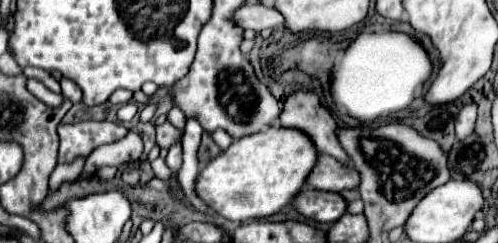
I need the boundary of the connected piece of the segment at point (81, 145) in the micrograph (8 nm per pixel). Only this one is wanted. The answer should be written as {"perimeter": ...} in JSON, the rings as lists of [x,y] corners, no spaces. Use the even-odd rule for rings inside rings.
{"perimeter":[[[79,122],[59,124],[59,164],[69,164],[79,156],[89,156],[97,146],[111,144],[127,136],[127,128],[119,122]]]}

